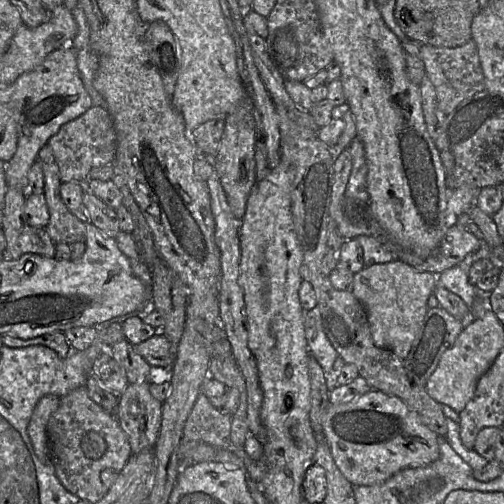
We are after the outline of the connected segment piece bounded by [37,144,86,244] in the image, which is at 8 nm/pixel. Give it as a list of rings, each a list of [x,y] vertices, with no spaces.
[[[48,144],[39,150],[37,160],[43,170],[43,194],[49,210],[49,221],[45,227],[47,233],[55,244],[85,241],[85,223],[68,210],[60,197],[62,181],[54,153]]]

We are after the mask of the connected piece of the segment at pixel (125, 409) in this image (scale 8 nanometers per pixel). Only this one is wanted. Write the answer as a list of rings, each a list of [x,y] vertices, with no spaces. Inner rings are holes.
[[[129,383],[114,413],[128,437],[132,454],[154,448],[159,434],[163,403],[151,395],[150,383]]]

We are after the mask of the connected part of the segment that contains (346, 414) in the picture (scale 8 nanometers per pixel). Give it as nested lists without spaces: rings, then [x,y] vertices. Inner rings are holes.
[[[375,389],[347,404],[329,404],[323,418],[323,439],[337,468],[355,487],[379,484],[403,469],[435,462],[440,438],[401,399]]]

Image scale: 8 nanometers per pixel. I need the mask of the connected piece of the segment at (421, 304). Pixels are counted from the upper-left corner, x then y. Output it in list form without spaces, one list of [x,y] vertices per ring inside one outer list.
[[[399,260],[364,267],[355,273],[352,293],[365,309],[374,344],[404,360],[427,313],[427,301],[435,287],[435,274],[417,271]]]

